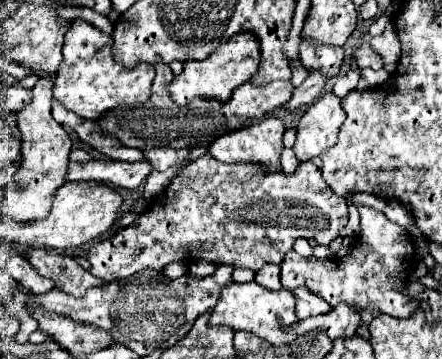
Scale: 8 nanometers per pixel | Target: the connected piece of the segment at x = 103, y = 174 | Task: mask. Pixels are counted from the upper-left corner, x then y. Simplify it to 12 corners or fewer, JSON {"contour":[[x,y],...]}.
{"contour":[[91,160],[69,162],[67,182],[97,180],[139,188],[151,164]]}

